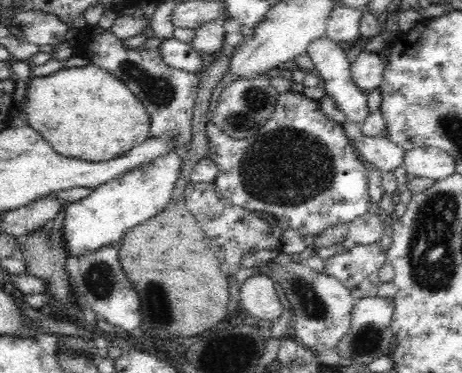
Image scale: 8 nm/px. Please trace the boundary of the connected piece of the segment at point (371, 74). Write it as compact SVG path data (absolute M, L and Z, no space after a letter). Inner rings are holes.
M362 51L350 64L352 81L360 90L370 94L371 90L380 86L384 74L384 60L379 53Z

